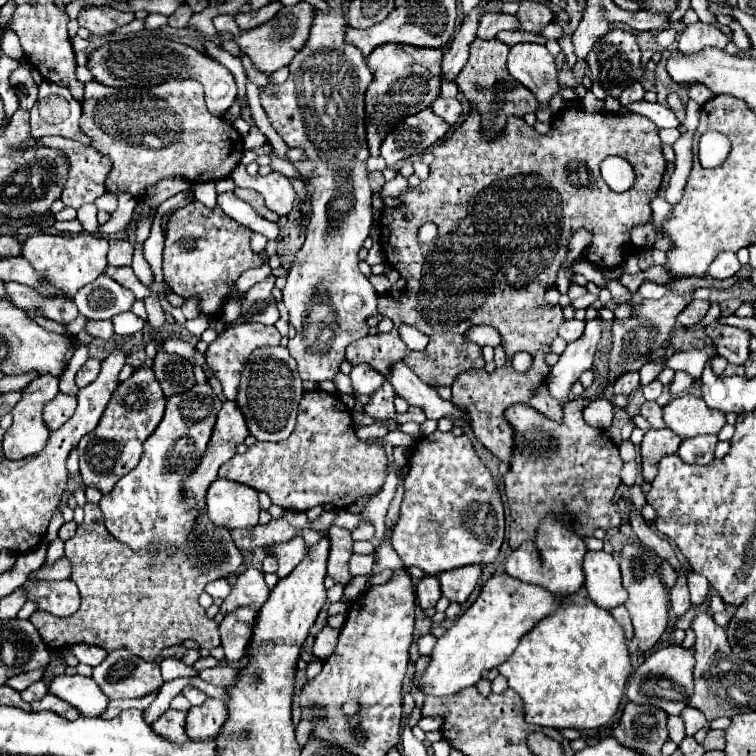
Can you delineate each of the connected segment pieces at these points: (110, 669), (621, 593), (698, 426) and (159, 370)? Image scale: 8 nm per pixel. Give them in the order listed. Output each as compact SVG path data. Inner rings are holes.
M124 649L108 653L108 657L94 667L92 679L110 701L140 699L158 691L164 683L158 663L148 663Z
M588 551L584 557L584 573L584 589L598 607L614 609L626 601L628 593L622 587L620 567L614 555L606 551Z
M686 393L664 407L664 423L676 435L688 439L696 435L718 435L726 423L726 415L706 407L700 397Z
M158 349L152 369L154 369L156 379L160 381L166 397L184 393L196 383L194 373L192 373L192 363L180 355L164 353L164 349Z

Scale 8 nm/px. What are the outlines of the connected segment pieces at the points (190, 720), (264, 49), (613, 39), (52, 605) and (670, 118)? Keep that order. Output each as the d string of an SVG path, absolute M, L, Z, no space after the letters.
M206 699L198 707L190 707L186 717L186 733L192 741L208 741L208 737L218 737L228 709L220 699Z
M304 1L294 7L282 7L274 19L270 19L268 23L260 25L256 29L238 33L234 37L234 41L240 45L240 49L252 59L252 63L262 73L274 73L276 69L288 65L292 61L292 57L304 47L304 41L308 41L308 29L312 27L312 9L316 9L316 7L304 5Z
M612 29L596 45L586 57L586 63L590 67L590 79L592 79L592 93L598 99L606 97L618 97L628 85L638 81L644 73L642 63L640 63L640 49L636 43L636 37L624 29Z
M26 581L28 599L36 601L42 611L48 611L56 617L68 617L78 611L80 595L76 585L66 581Z
M642 101L642 103L634 103L634 105L628 105L628 109L632 113L638 113L638 115L644 115L648 117L656 127L678 127L680 121L676 119L676 115L660 105L660 103L648 103L648 101Z

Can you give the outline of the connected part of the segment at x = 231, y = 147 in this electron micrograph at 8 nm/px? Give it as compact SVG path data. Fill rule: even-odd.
M172 79L156 85L156 91L152 87L112 89L90 81L84 91L80 127L92 139L92 147L112 159L106 191L130 193L136 199L142 199L146 189L168 177L184 177L186 181L226 179L244 153L242 135L228 121L208 113L202 85L194 79Z

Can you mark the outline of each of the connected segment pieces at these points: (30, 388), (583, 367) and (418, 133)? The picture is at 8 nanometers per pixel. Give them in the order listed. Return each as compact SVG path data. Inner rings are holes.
M42 375L38 379L34 379L30 385L26 385L22 389L22 399L16 403L16 407L12 409L12 425L10 429L6 431L4 439L2 439L2 451L4 451L4 457L8 459L24 459L24 457L30 457L30 455L36 455L44 449L46 441L48 441L48 427L44 425L44 419L42 419L42 409L44 405L54 399L58 393L58 377L52 377L52 375Z
M592 319L586 323L584 335L572 343L568 343L566 351L560 355L558 363L550 369L550 375L546 379L546 387L550 397L554 397L558 403L564 403L570 395L572 385L578 381L578 377L592 367L594 353L598 349L602 331L602 321Z
M424 109L416 115L406 117L388 133L382 143L382 157L388 167L396 167L400 161L424 153L438 139L442 139L450 131L450 125L432 113L432 109Z

